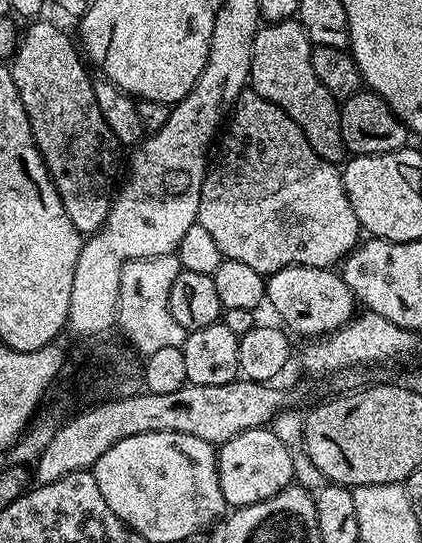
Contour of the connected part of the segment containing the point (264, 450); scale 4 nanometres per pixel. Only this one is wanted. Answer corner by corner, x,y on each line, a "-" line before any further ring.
254,427
225,441
218,448
217,458
221,493
225,497
227,507
231,509
265,501
292,486
295,477
291,452
285,445
281,445
274,430
267,427

